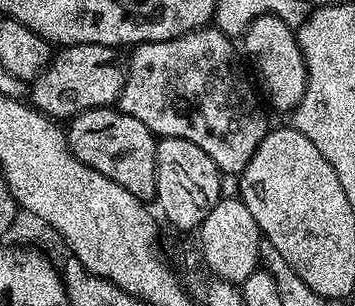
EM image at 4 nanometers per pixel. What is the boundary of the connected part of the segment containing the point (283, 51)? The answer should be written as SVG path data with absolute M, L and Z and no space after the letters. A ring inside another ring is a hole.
M262 16L254 20L243 33L241 48L249 64L249 59L251 59L250 67L253 69L254 79L266 103L270 107L272 104L273 107L290 113L299 105L307 89L307 64L303 60L303 51L299 45L296 29L290 28L276 16ZM253 67L255 67L255 72Z

